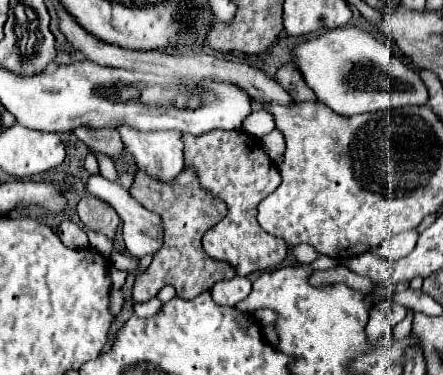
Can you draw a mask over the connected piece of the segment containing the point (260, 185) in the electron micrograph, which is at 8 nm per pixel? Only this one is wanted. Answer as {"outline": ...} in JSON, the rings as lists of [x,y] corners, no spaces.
{"outline":[[[213,130],[201,136],[183,134],[185,142],[185,164],[193,166],[205,190],[223,198],[229,214],[203,236],[205,252],[231,264],[237,276],[249,276],[257,270],[267,270],[283,262],[287,254],[287,244],[271,234],[267,234],[257,222],[257,206],[269,196],[279,184],[281,176],[277,166],[263,152],[261,140],[241,132],[241,130]]]}

